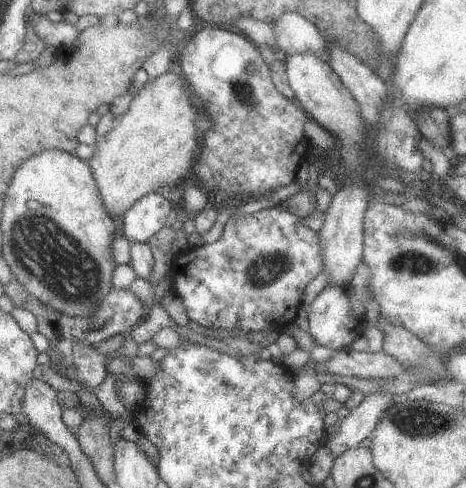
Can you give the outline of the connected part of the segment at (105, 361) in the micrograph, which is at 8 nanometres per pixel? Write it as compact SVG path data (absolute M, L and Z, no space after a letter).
M81 341L73 342L72 356L76 380L85 388L95 390L109 373L107 369L111 357L99 352L95 346Z

